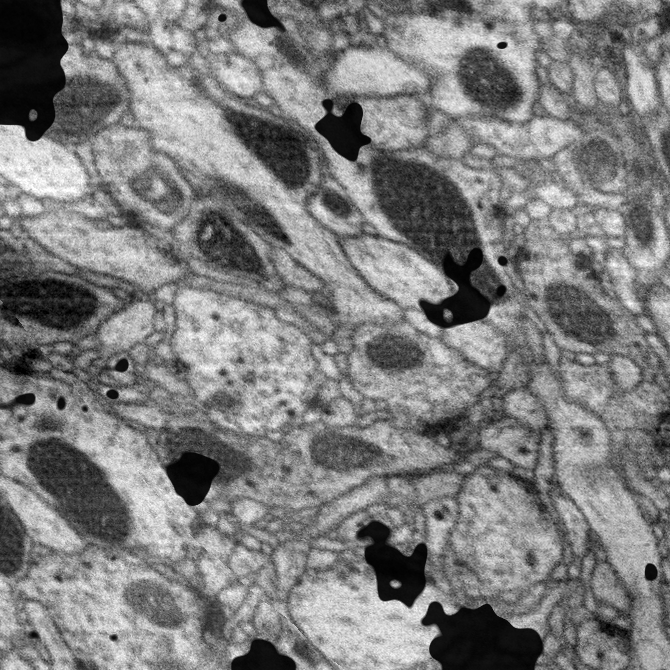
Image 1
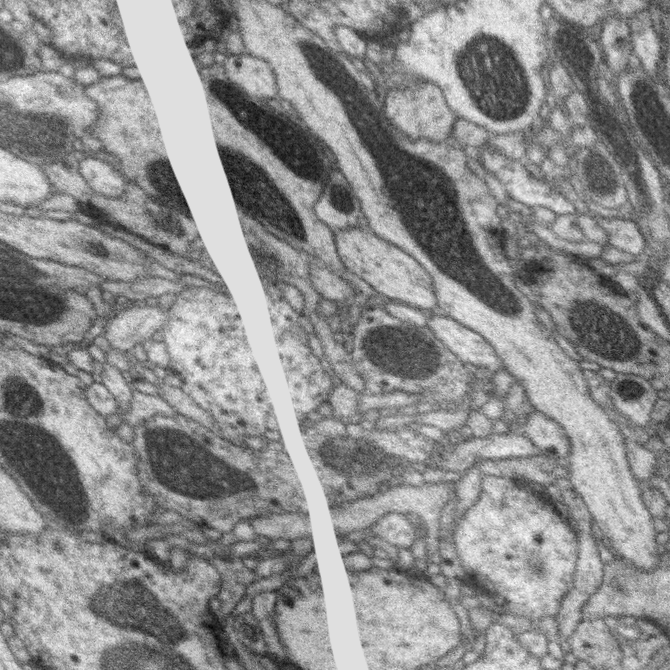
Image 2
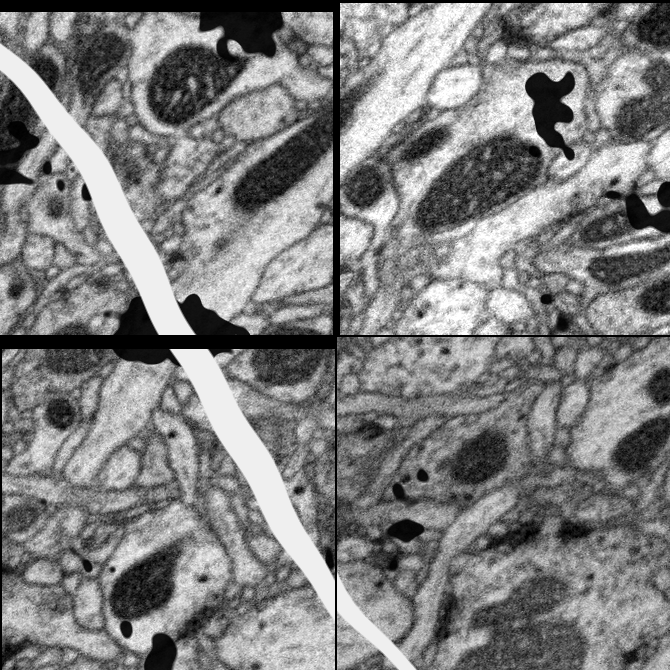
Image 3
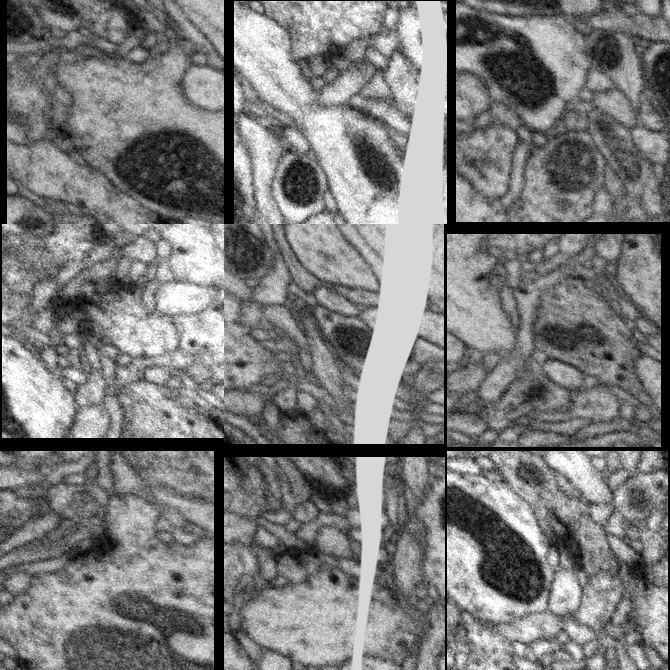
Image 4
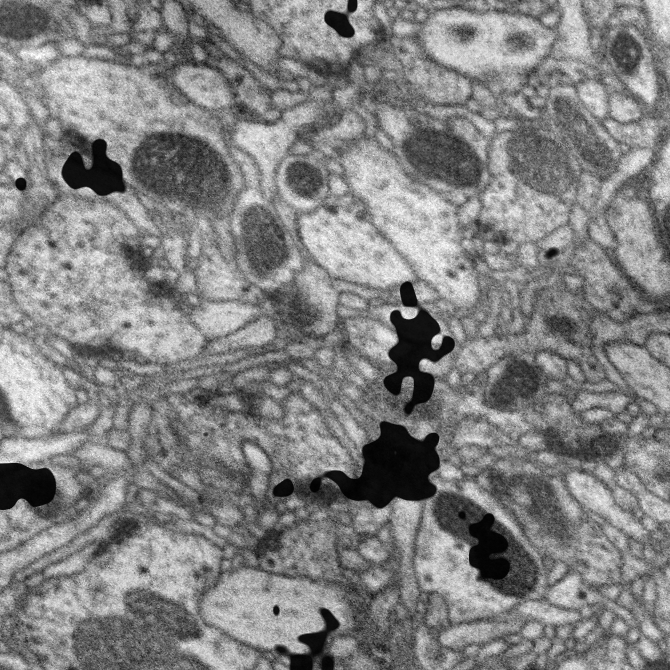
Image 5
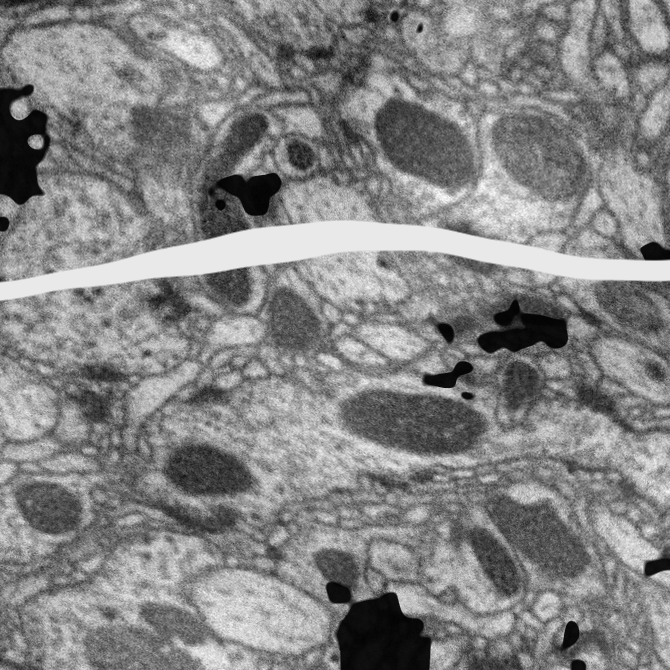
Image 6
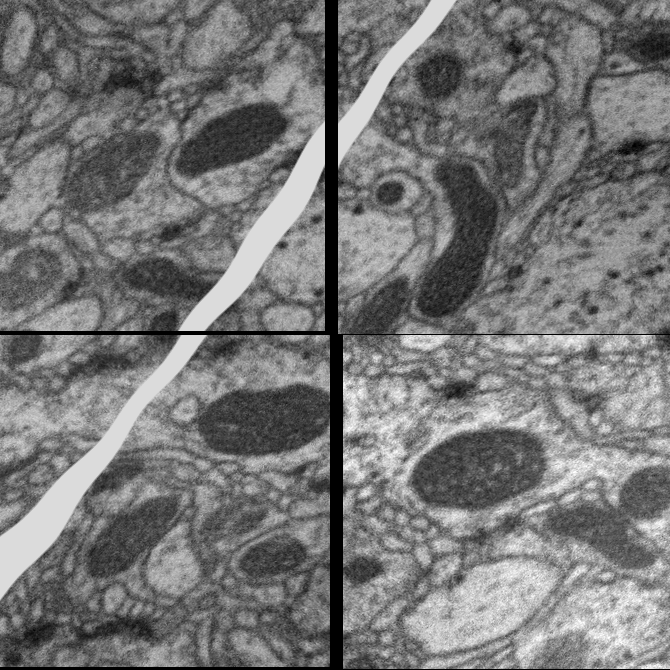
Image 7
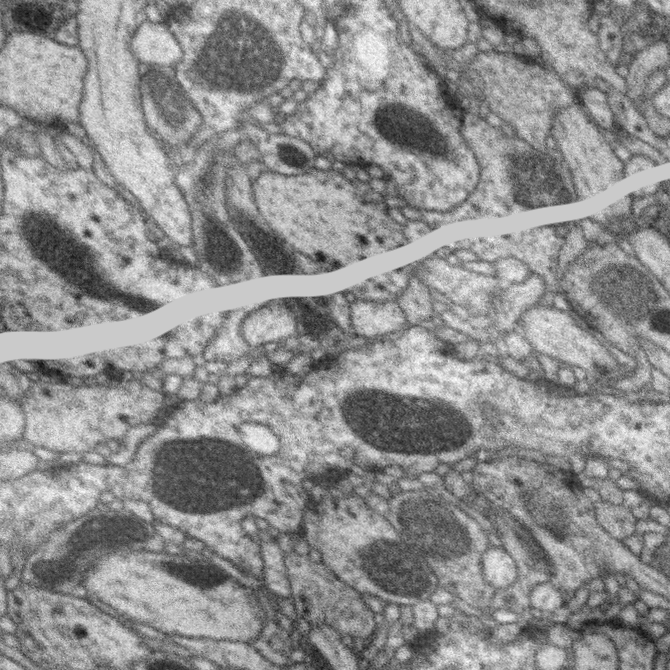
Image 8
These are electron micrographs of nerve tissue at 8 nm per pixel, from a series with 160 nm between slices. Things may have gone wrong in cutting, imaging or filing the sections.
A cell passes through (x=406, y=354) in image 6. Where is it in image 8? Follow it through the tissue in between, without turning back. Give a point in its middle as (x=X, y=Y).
(x=371, y=320)

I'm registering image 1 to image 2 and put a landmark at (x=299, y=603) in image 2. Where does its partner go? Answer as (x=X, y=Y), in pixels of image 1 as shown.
(x=304, y=587)

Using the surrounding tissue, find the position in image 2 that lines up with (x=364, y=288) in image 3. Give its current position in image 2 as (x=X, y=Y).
(x=326, y=293)

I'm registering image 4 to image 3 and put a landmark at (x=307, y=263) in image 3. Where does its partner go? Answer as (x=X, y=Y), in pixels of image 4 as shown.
(x=340, y=259)

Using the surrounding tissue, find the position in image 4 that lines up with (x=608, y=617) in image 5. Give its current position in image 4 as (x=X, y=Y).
(x=601, y=626)

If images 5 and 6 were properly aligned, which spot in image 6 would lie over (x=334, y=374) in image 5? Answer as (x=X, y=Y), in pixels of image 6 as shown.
(x=329, y=387)

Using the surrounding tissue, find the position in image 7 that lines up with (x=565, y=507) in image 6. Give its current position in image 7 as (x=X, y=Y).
(x=107, y=499)

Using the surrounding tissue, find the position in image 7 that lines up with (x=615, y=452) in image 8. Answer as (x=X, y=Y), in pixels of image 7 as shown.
(x=47, y=425)

